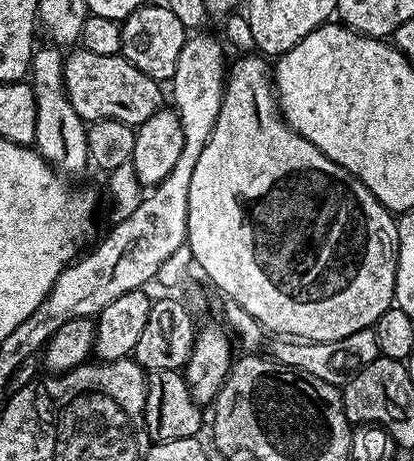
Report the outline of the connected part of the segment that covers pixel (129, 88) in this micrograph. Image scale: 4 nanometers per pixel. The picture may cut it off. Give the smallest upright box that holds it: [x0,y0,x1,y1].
[64,49,161,129]

